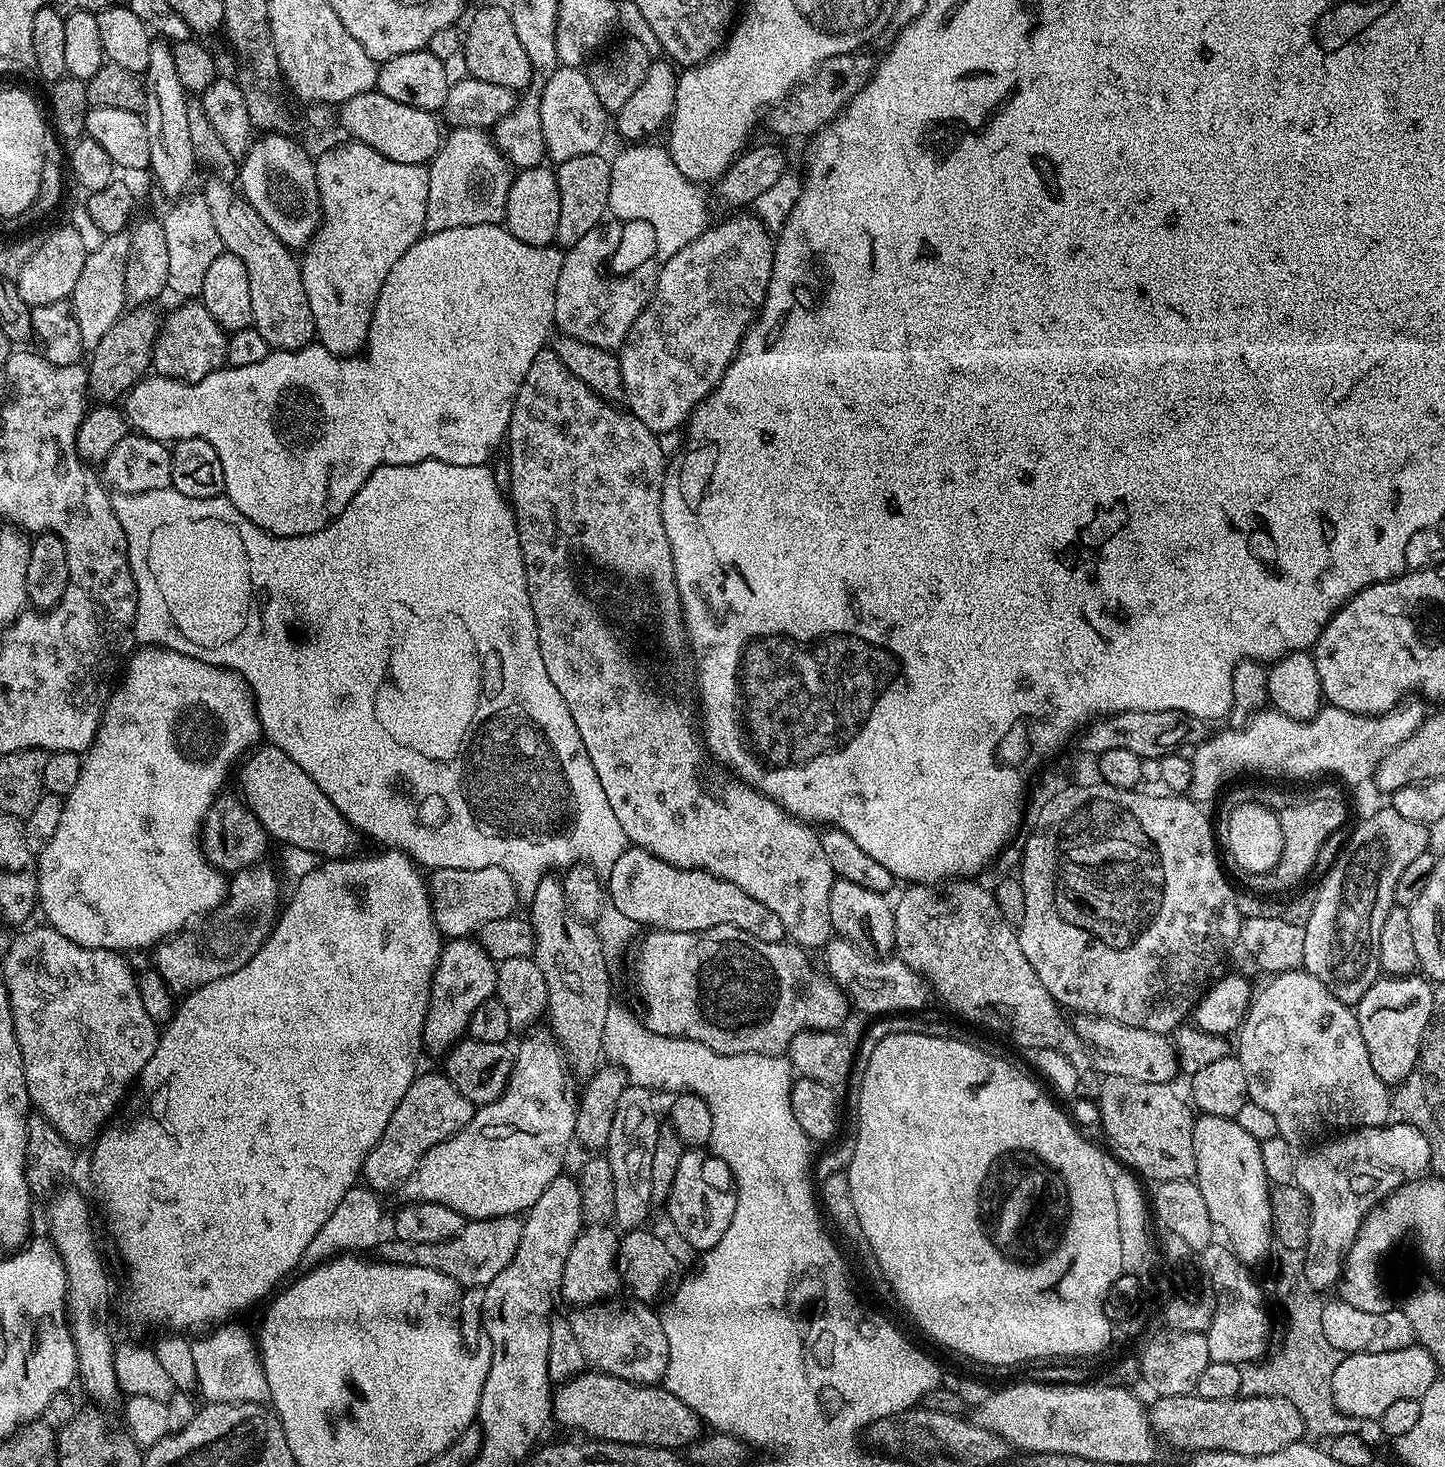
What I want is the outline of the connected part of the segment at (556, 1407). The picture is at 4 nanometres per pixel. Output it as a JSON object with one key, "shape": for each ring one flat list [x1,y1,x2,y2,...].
{"shape":[[585,1370,573,1380,567,1380,552,1393,552,1420,572,1432,581,1432,581,1437,593,1440,609,1440,623,1444,638,1446,654,1446,655,1448,687,1449,688,1445,699,1440,702,1435,702,1421,686,1402,682,1402,675,1394,663,1386,651,1384,635,1384,622,1378,614,1378,605,1372]]}

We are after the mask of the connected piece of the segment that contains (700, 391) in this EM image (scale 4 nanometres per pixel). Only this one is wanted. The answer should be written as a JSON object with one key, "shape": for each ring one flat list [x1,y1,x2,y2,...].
{"shape":[[742,214,729,215,732,217,729,220,722,221,721,224,713,223,701,236,694,238,694,242,682,246,682,250,678,250,678,254,674,254,659,265,656,286,652,289,648,304,642,310,642,314,638,314,634,326,628,331,624,345,618,350,627,411,636,416,638,422,642,422,642,426,649,428,653,434,672,432,675,428,683,429,687,425,688,417,691,416,692,411,720,384,720,379,726,374,726,370,732,365,732,360,736,356,736,351,740,349,740,343,746,334,746,330,752,324,752,321,759,316,760,310,764,306,770,274,772,273,774,240,771,235,768,237,768,232,764,229,764,224,758,217,738,215]]}

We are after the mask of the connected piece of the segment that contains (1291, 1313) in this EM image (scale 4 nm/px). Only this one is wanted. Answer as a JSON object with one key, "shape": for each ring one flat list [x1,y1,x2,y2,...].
{"shape":[[1288,1252,1276,1276,1276,1300,1284,1311,1284,1337,1271,1354,1259,1362,1249,1362,1241,1367,1240,1396,1277,1396,1298,1406,1305,1429,1316,1436,1341,1436,1357,1431,1355,1416,1346,1416,1338,1410,1332,1397,1334,1370,1340,1364,1342,1353,1327,1342,1322,1332,1324,1304,1315,1288,1306,1282,1304,1252]]}

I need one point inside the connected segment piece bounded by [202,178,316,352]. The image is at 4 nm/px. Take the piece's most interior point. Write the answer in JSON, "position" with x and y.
{"position":[280,310]}

